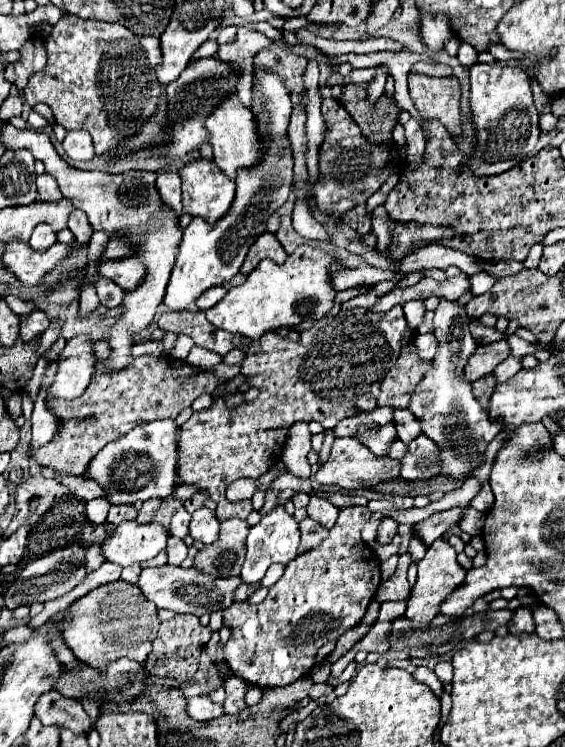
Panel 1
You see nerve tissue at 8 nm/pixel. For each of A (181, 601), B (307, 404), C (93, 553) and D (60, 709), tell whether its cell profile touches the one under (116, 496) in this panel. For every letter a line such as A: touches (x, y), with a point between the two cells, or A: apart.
A: apart
B: touches (177, 454)
C: apart
D: apart

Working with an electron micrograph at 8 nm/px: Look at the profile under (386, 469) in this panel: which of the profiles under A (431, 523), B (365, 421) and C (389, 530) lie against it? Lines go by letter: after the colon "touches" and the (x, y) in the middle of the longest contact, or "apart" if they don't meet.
A: apart
B: touches (363, 444)
C: apart

